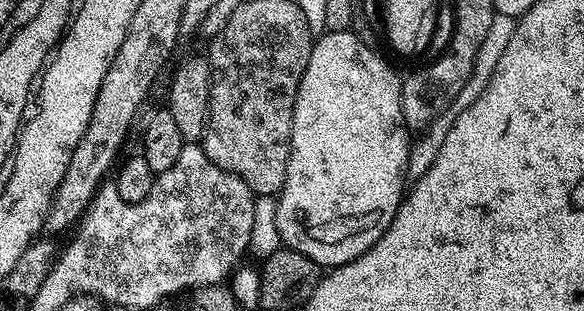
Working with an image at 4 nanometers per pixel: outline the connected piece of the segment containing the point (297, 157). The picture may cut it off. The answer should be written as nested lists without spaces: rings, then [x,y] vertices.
[[[354,32],[329,33],[314,38],[307,73],[299,84],[299,97],[295,101],[293,111],[293,135],[291,136],[291,154],[289,155],[289,167],[285,175],[283,188],[277,194],[277,231],[281,235],[283,245],[288,249],[297,251],[309,259],[313,259],[321,267],[334,267],[344,265],[353,259],[357,259],[365,251],[385,235],[389,223],[393,223],[393,215],[399,209],[405,196],[405,170],[407,167],[407,150],[409,148],[409,130],[403,124],[403,86],[400,74],[391,70],[391,65],[379,53],[374,53],[359,37],[354,37]]]

